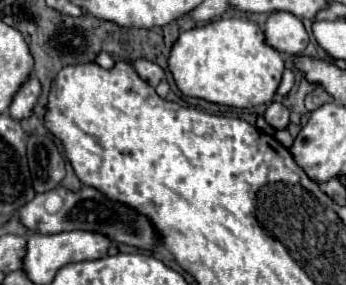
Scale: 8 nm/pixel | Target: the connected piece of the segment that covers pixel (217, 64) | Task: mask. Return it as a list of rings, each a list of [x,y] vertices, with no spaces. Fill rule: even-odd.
[[[228,17],[180,33],[170,49],[168,69],[178,89],[188,97],[228,107],[254,107],[272,101],[280,85],[284,59],[264,43],[264,33],[254,21]]]

